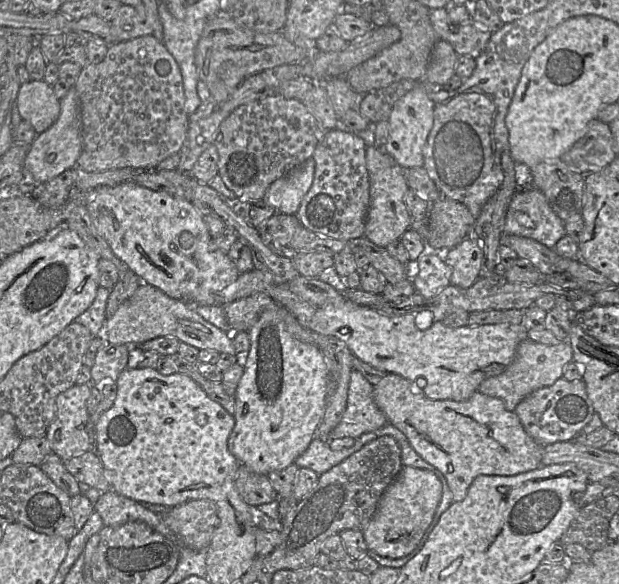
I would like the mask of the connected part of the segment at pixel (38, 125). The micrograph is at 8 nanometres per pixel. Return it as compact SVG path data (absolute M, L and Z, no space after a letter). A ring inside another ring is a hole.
M30 80L20 85L16 106L24 121L29 122L37 134L49 129L60 114L60 101L55 96L51 85L42 80Z

